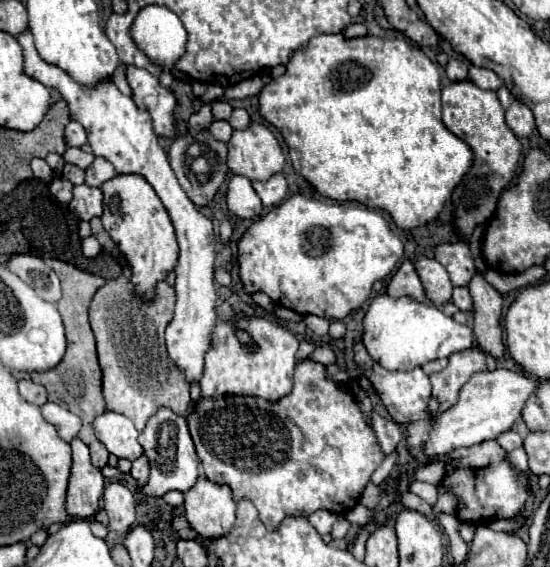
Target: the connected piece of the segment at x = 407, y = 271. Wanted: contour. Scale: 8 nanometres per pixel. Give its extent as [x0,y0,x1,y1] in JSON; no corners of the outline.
[388,261,424,301]

